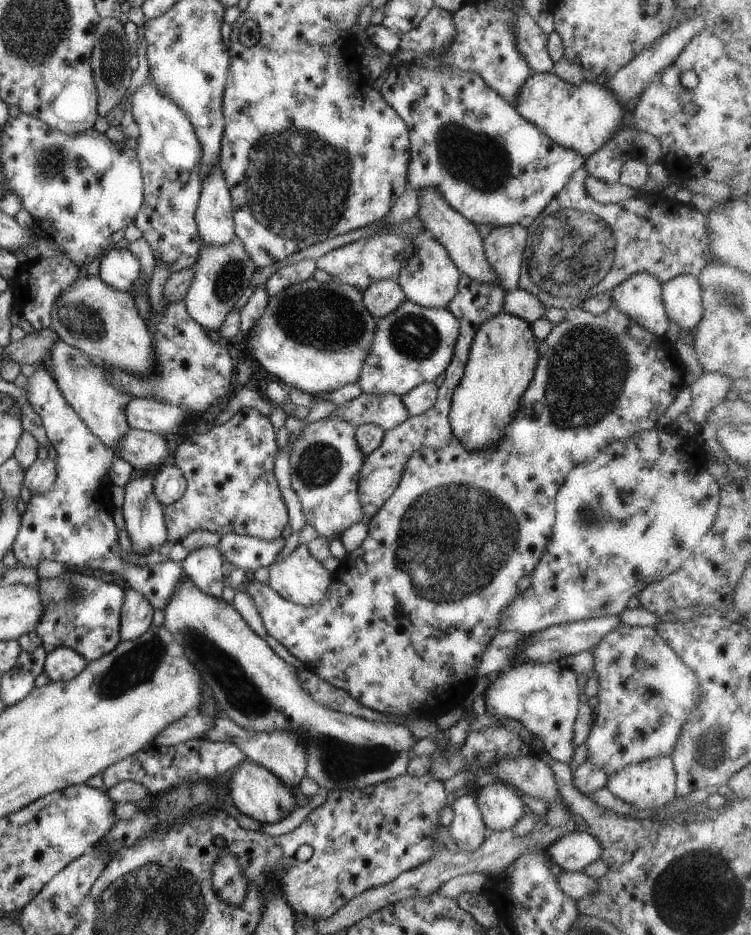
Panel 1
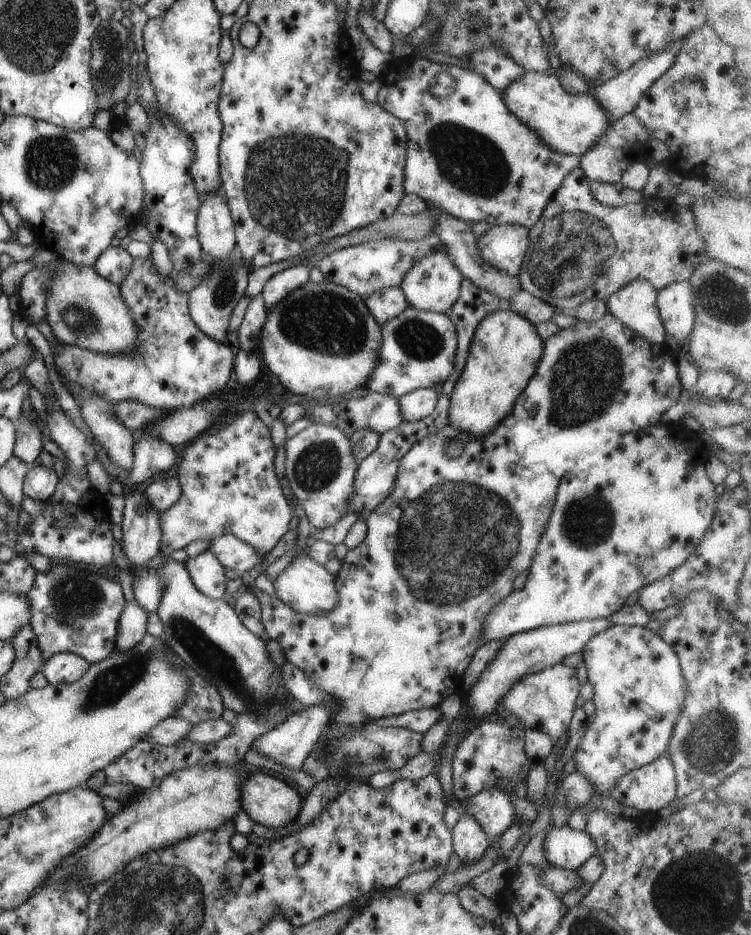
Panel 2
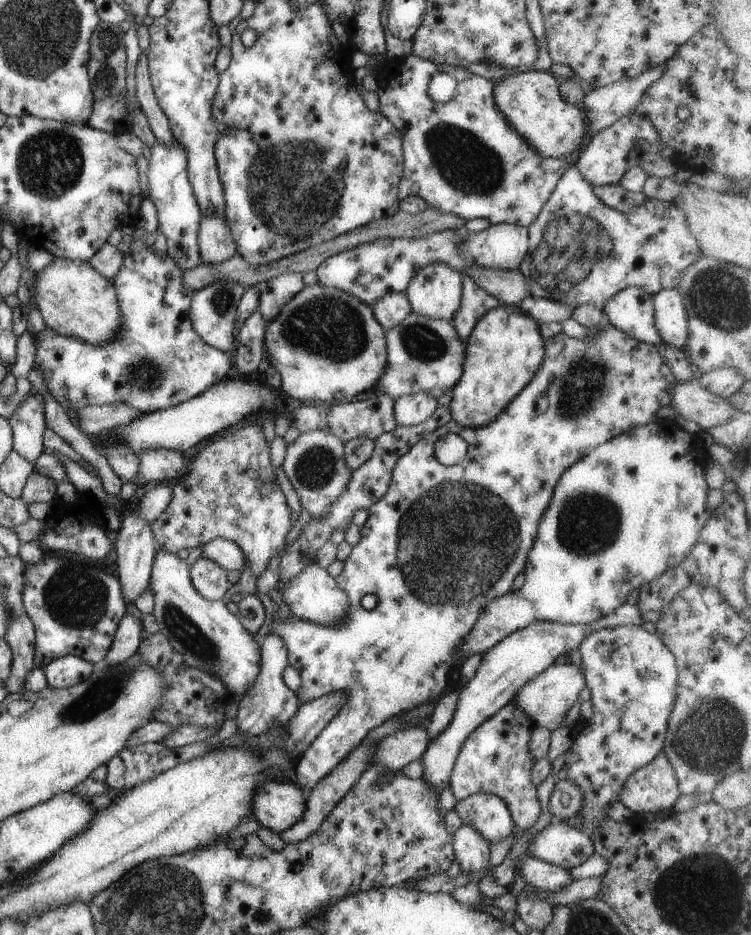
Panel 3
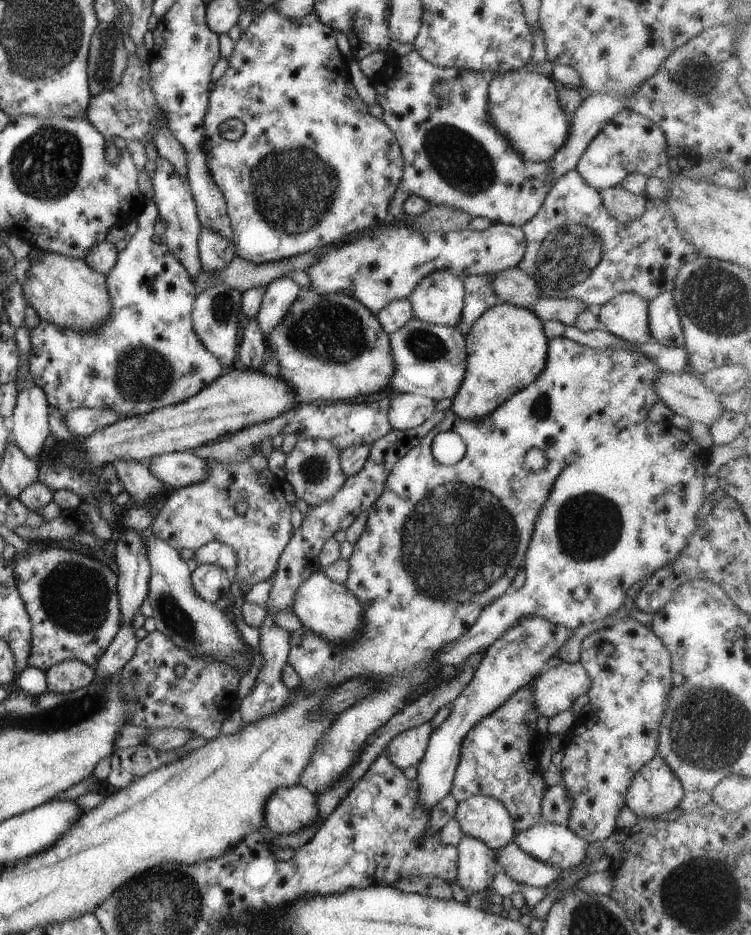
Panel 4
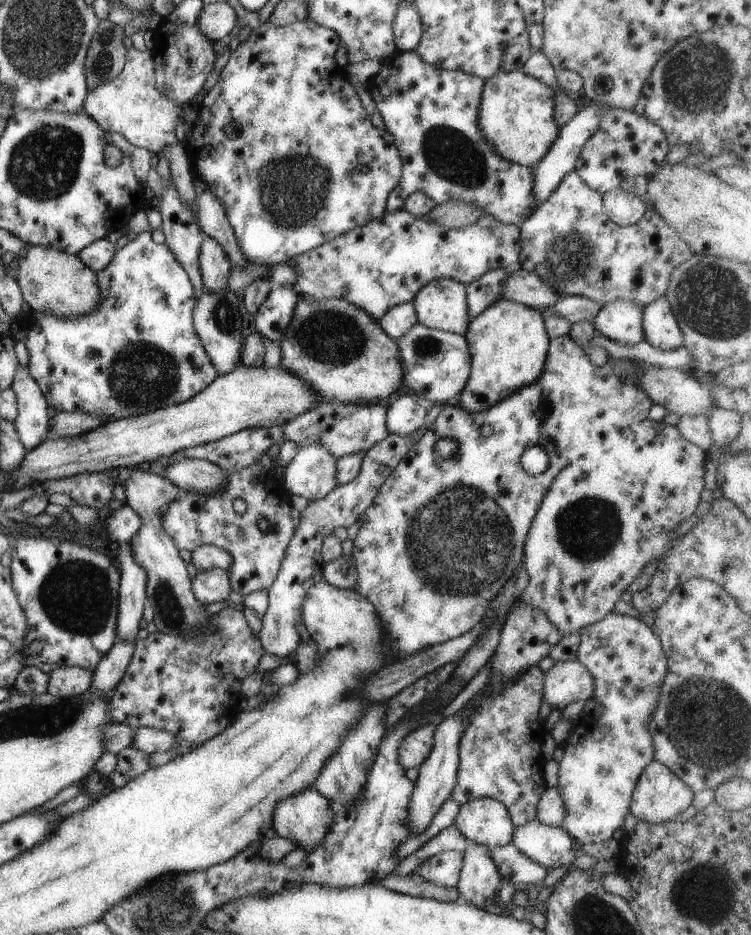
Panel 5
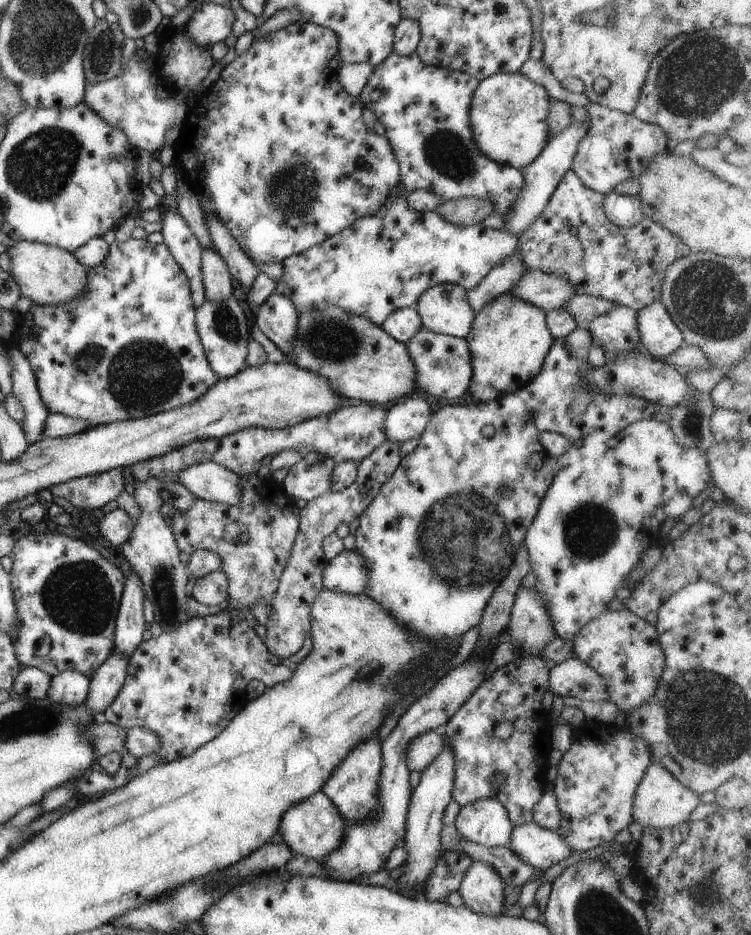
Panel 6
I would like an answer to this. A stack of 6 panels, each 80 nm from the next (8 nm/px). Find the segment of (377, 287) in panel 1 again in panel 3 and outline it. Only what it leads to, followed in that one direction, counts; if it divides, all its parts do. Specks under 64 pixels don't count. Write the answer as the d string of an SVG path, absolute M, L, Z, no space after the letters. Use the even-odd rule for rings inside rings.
M387 293L371 306L375 320L384 331L400 323L411 311L405 293Z

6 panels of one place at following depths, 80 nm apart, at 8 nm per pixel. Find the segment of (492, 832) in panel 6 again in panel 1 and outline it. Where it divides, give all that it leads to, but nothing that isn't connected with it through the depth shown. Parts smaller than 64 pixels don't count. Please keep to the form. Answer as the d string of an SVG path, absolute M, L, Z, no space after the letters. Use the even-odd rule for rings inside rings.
M503 784L477 789L474 799L483 824L491 832L510 829L526 813L522 800Z

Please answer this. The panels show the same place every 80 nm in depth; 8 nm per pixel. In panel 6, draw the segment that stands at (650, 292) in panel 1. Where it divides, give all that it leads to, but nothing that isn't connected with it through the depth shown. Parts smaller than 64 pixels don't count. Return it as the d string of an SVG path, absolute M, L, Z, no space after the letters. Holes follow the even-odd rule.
M614 304L606 313L596 316L585 326L593 346L601 347L607 356L637 350L640 344L636 312Z

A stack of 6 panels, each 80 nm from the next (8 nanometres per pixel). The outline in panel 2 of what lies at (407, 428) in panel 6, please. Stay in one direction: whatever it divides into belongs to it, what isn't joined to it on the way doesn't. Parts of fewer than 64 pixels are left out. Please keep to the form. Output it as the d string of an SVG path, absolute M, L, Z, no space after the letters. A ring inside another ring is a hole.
M420 388L405 393L398 398L400 418L410 423L425 418L433 412L437 397L433 388Z

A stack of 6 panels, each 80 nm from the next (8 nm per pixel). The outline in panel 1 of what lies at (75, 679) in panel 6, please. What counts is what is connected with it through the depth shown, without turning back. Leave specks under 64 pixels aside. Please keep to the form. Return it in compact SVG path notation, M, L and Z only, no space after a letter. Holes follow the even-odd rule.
M58 646L45 655L42 672L50 681L68 681L76 677L85 668L86 663L74 650Z

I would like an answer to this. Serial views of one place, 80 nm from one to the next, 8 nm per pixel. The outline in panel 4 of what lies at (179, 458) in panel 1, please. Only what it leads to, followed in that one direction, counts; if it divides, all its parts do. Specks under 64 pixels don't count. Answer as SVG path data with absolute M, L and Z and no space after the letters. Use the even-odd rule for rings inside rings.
M258 447L246 459L232 465L205 460L208 464L206 479L203 482L171 489L167 492L163 497L163 504L152 518L149 530L170 544L176 551L182 548L194 551L209 541L226 544L236 556L236 565L230 573L235 577L239 586L247 584L251 587L257 582L271 578L279 555L292 535L289 523L291 505L283 497L282 481L268 469L266 458L263 457ZM241 500L247 504L242 516L236 514L234 510L235 504Z

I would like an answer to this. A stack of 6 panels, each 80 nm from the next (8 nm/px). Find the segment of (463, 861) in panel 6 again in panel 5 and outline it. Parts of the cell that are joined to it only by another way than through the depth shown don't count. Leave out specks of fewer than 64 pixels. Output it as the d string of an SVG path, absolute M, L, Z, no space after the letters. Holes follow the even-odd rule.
M441 851L431 855L427 860L412 870L425 882L431 882L435 886L456 886L459 871L462 867L462 852Z

